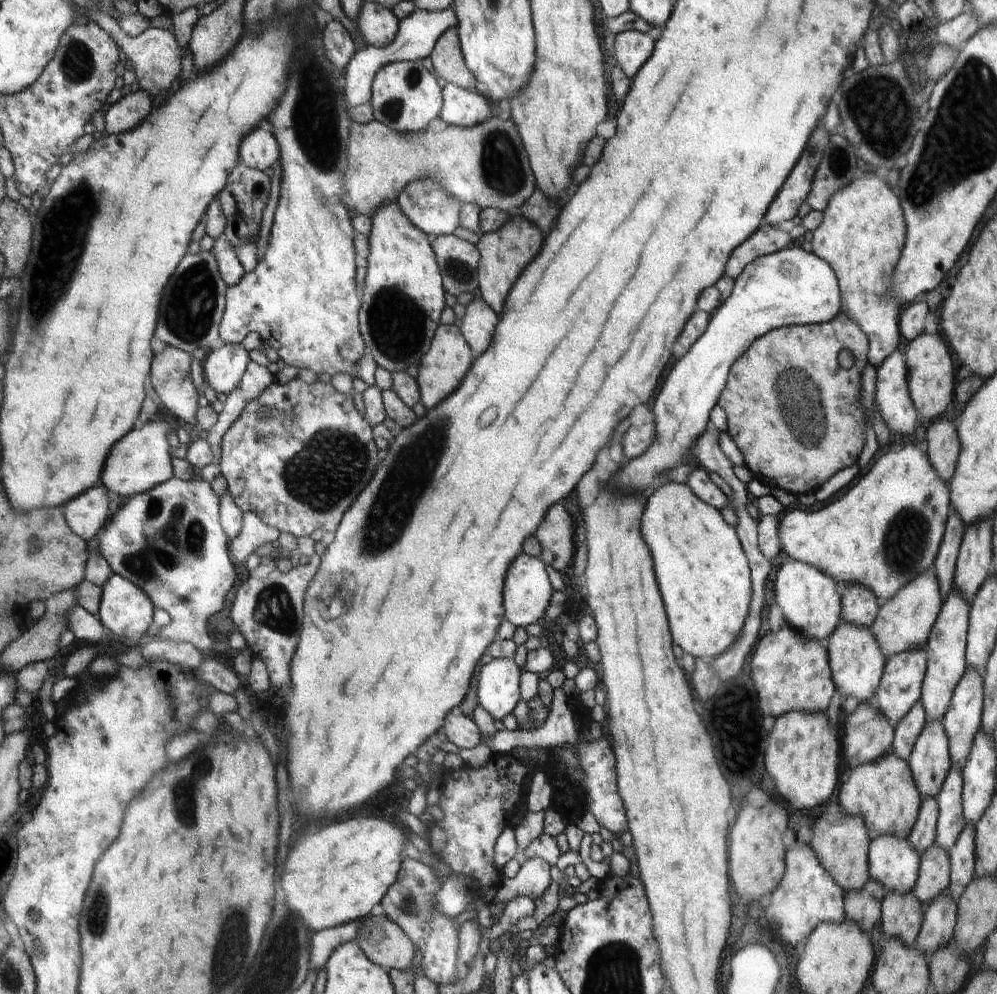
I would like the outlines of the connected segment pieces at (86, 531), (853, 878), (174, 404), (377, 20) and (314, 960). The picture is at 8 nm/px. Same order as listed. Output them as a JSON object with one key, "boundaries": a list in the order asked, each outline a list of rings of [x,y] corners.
{"boundaries":[[[[101,482],[88,493],[66,504],[66,518],[72,530],[85,538],[86,542],[101,536],[112,516],[111,499],[112,493]]],[[[837,799],[814,822],[812,846],[818,852],[818,862],[834,878],[834,882],[842,887],[842,892],[862,890],[869,881],[869,844],[869,830],[866,830],[862,816],[848,816]]],[[[166,345],[163,352],[155,356],[150,383],[173,415],[181,421],[188,422],[190,426],[196,424],[198,410],[200,410],[200,402],[198,402],[200,392],[196,390],[196,384],[192,380],[192,356],[188,352],[176,346]]],[[[365,1],[357,25],[366,44],[375,47],[390,45],[400,32],[400,21],[391,9],[376,2]]],[[[358,920],[312,933],[308,968],[310,970],[316,970],[317,974],[319,974],[320,970],[326,966],[330,955],[337,946],[346,944],[346,942],[352,942],[356,938],[361,923],[362,920]]]]}

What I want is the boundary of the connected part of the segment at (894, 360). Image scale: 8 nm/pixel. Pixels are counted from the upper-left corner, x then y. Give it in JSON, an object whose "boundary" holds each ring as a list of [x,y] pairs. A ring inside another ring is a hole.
{"boundary":[[[894,350],[886,358],[884,364],[880,365],[876,371],[875,380],[875,404],[879,415],[885,424],[888,424],[894,432],[898,434],[912,434],[916,428],[916,408],[912,404],[909,385],[909,370],[906,370],[904,351]]]}

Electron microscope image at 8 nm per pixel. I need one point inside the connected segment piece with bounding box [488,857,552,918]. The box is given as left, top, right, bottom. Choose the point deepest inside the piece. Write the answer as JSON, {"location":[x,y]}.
{"location":[533,878]}

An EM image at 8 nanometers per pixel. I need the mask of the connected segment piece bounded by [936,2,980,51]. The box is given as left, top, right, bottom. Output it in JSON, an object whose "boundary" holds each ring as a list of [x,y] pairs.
{"boundary":[[[965,2],[962,14],[953,18],[950,22],[939,24],[936,34],[938,45],[948,46],[948,48],[954,48],[954,50],[958,51],[976,34],[979,28],[978,18],[972,12],[970,2]]]}

